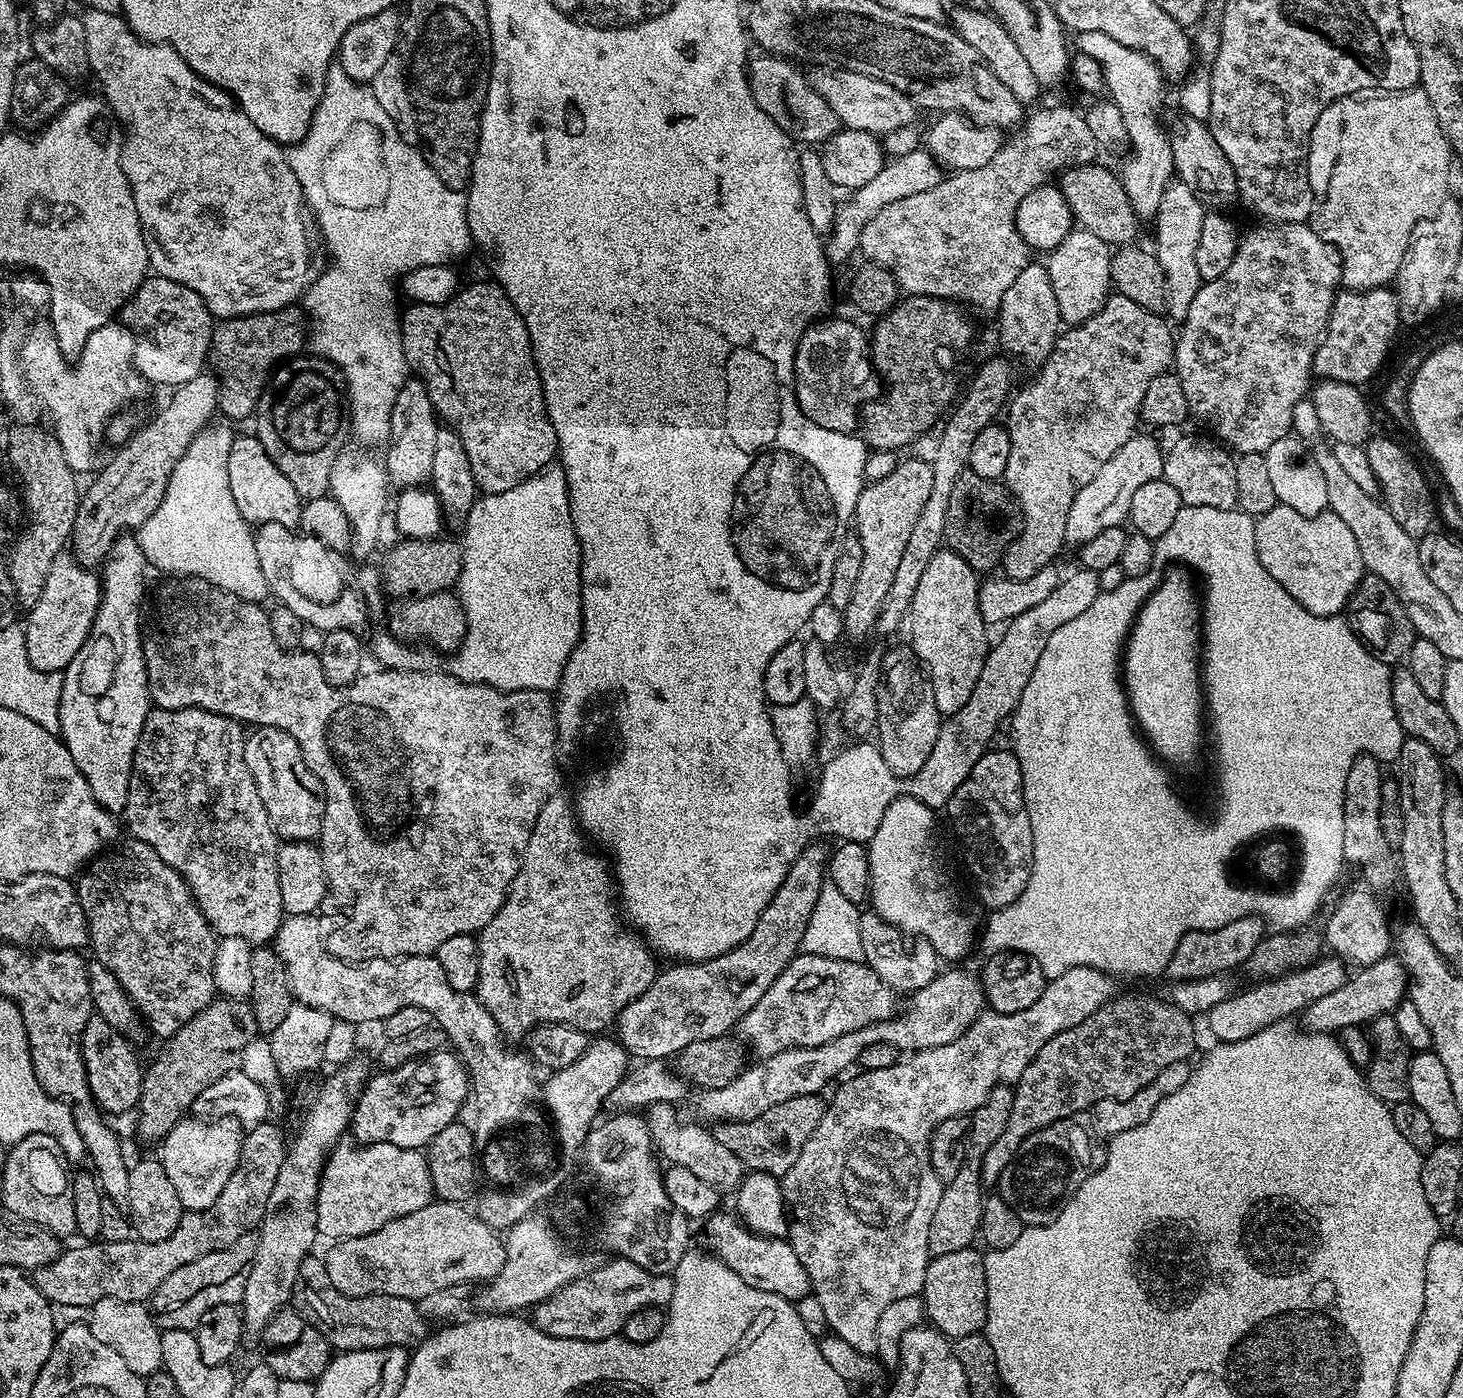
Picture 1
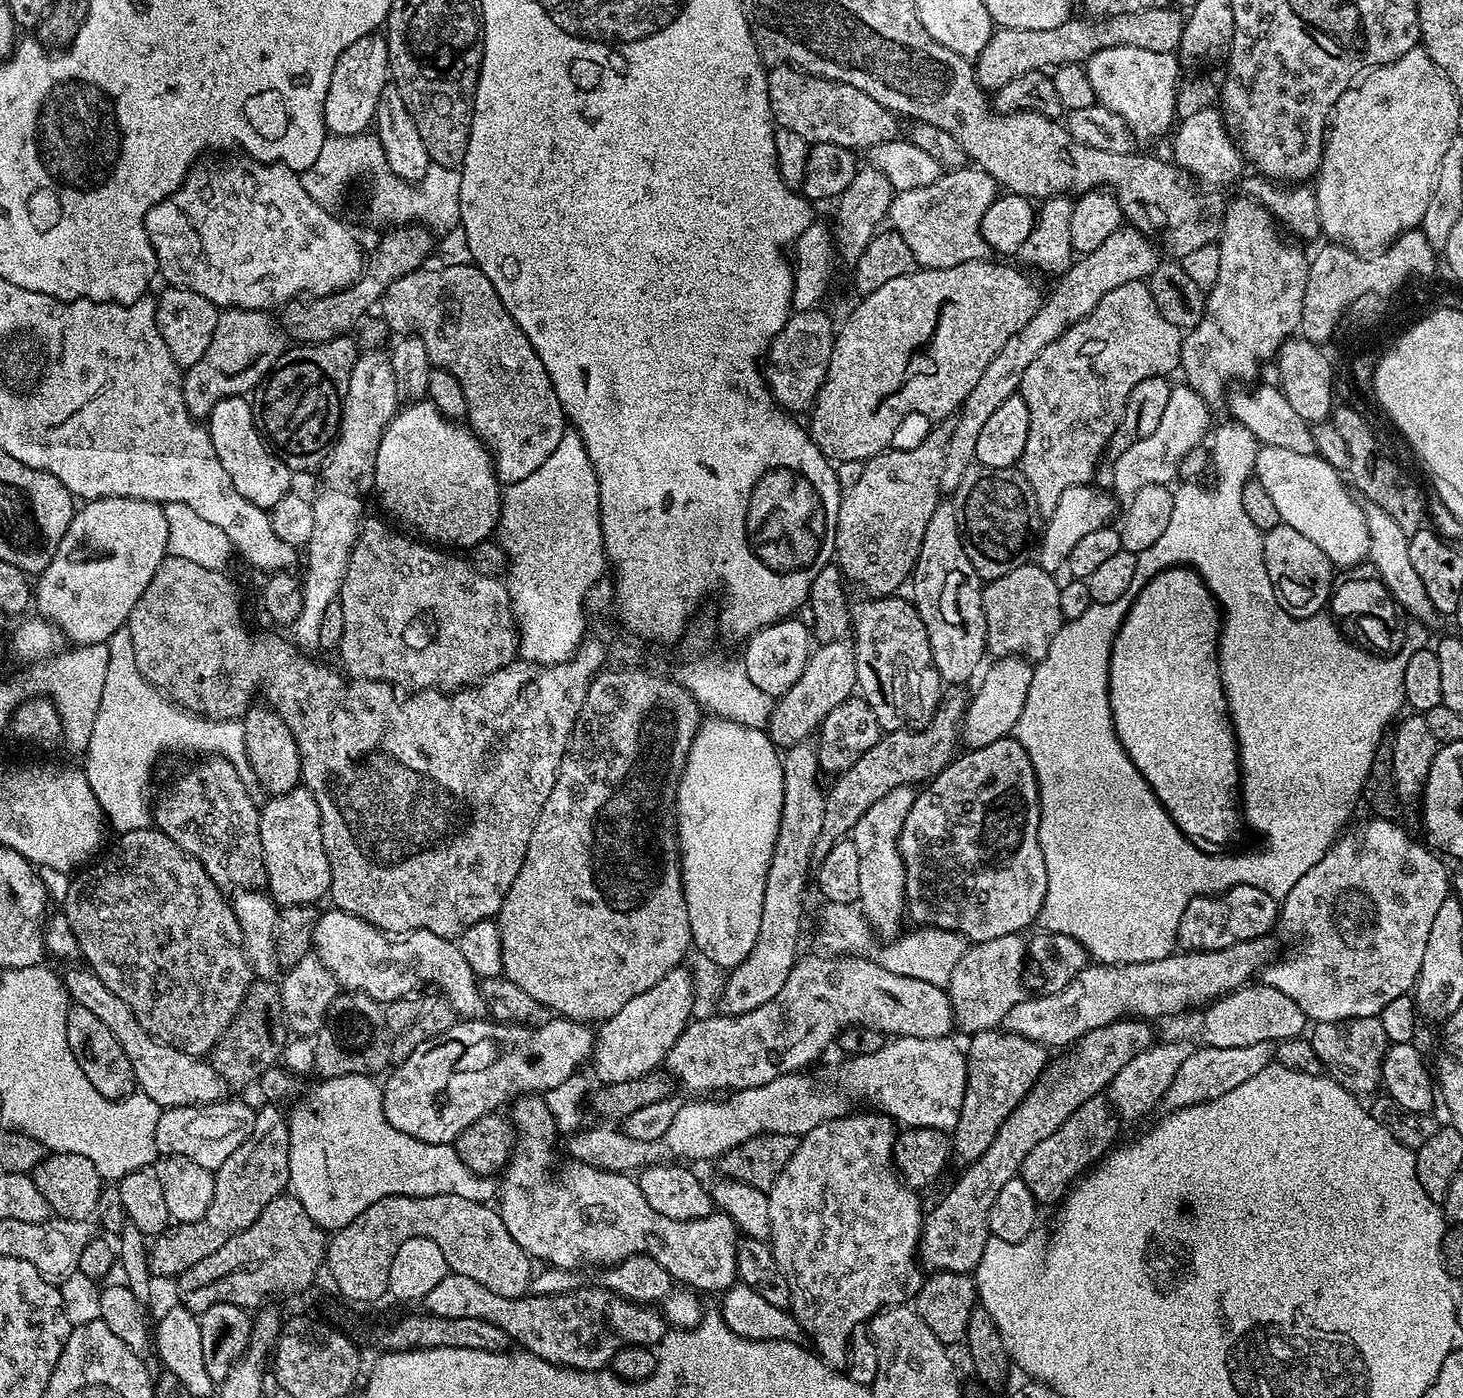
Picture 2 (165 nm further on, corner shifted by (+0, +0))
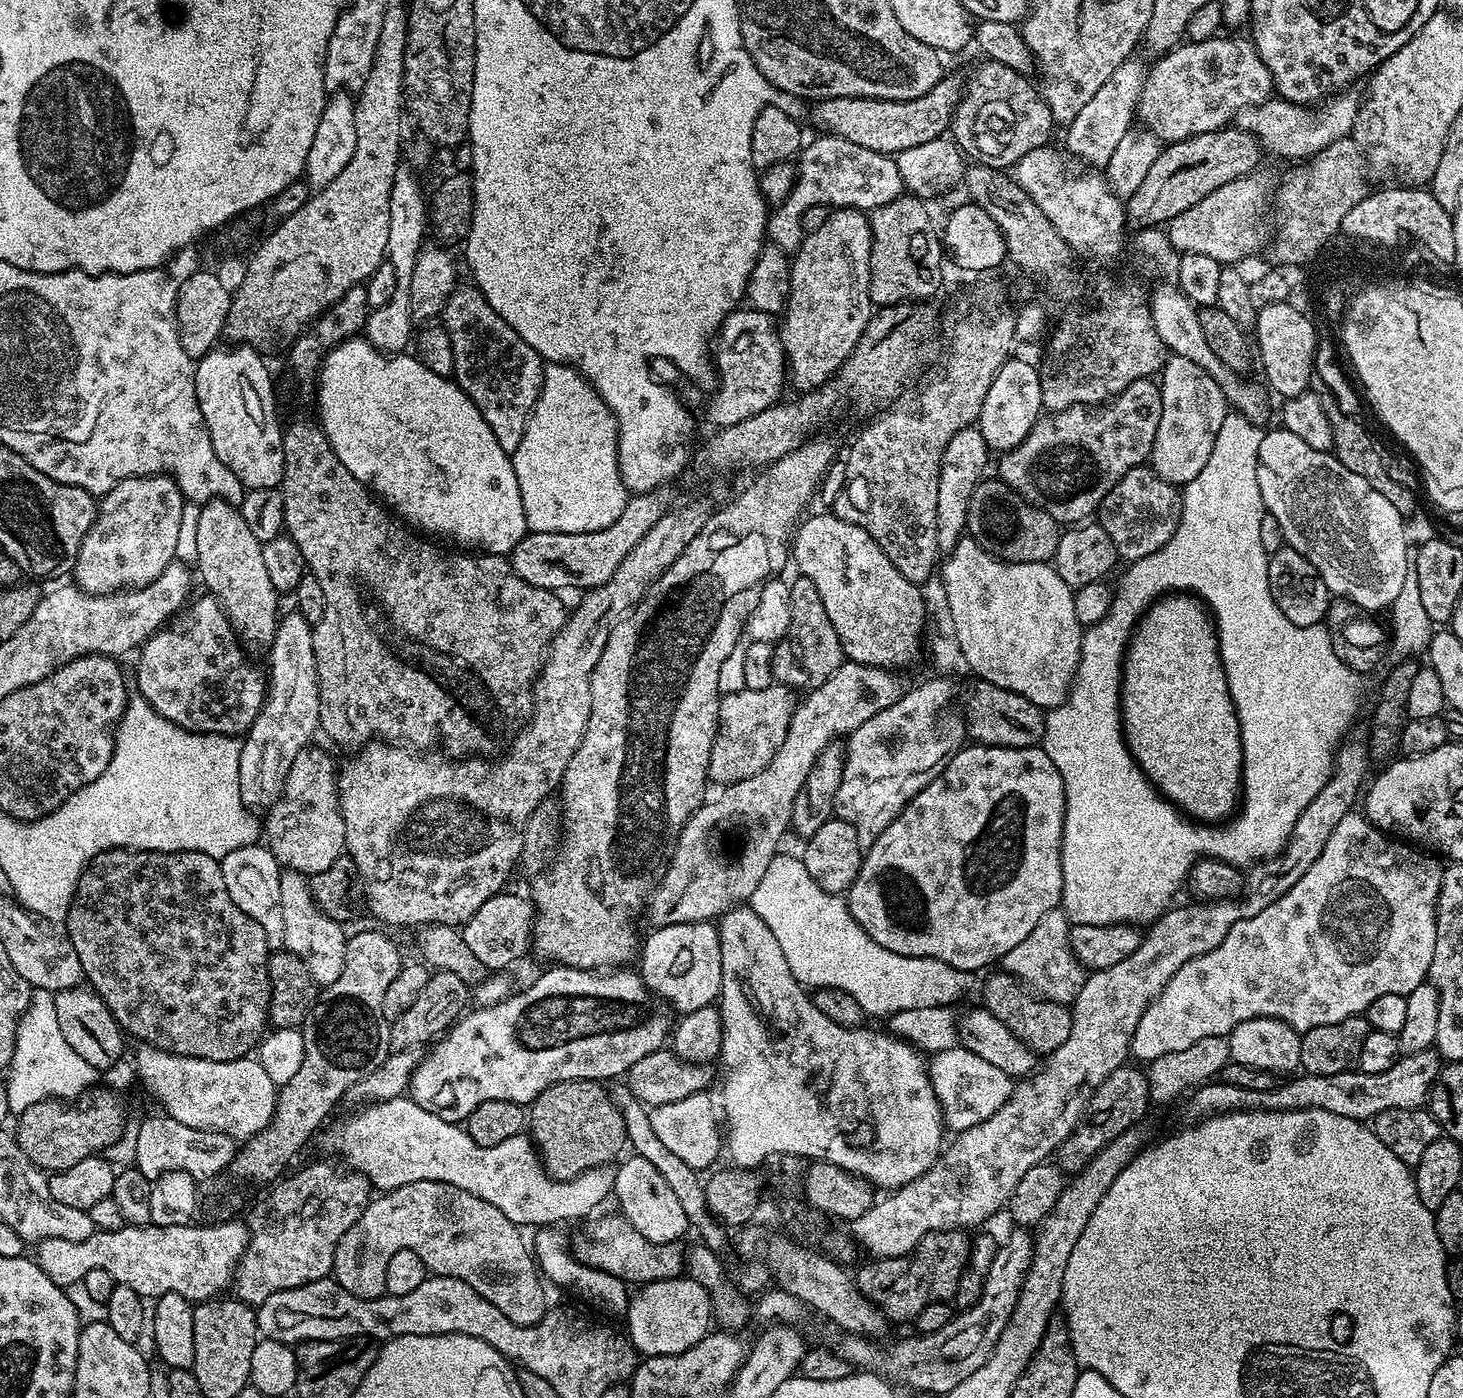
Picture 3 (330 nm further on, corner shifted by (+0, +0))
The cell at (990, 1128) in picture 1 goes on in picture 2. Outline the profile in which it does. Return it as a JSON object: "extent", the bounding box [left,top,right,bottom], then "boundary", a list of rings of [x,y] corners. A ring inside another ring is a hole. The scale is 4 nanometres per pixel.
{"extent":[950,1030,1050,1165],"boundary":[[[989,1030],[977,1032],[966,1044],[966,1059],[968,1062],[968,1081],[966,1094],[962,1098],[962,1110],[958,1114],[958,1122],[950,1136],[950,1152],[953,1157],[961,1160],[961,1165],[973,1164],[982,1154],[986,1154],[986,1146],[994,1142],[998,1130],[1002,1130],[1002,1122],[1010,1118],[1013,1110],[1026,1098],[1029,1090],[1036,1085],[1044,1069],[1050,1063],[1049,1049],[1044,1045],[1034,1042],[1025,1036],[1019,1036],[1007,1030]]]}

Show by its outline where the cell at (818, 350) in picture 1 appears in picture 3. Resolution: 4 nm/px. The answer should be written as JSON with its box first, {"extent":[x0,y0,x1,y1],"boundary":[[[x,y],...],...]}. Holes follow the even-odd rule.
{"extent":[708,306,786,428],"boundary":[[[741,306],[720,323],[714,340],[714,372],[720,385],[712,396],[708,416],[716,428],[734,426],[762,410],[772,408],[781,399],[786,386],[784,343],[777,321],[751,306]]]}

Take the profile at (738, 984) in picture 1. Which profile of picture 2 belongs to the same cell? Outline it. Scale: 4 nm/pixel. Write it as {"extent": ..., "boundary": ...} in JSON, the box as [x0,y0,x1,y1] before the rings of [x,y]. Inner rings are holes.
{"extent":[813,687,970,862],"boundary":[[[945,687],[940,697],[940,707],[932,715],[932,723],[925,728],[884,732],[870,750],[833,779],[836,781],[833,782],[832,789],[827,789],[824,798],[822,834],[818,834],[818,840],[814,842],[813,861],[819,862],[830,850],[830,846],[847,837],[858,818],[862,818],[862,814],[866,814],[866,810],[874,806],[878,798],[890,794],[890,790],[903,784],[923,785],[952,763],[958,752],[956,744],[958,746],[961,743],[961,724],[967,713],[969,701],[970,692],[967,687]]]}

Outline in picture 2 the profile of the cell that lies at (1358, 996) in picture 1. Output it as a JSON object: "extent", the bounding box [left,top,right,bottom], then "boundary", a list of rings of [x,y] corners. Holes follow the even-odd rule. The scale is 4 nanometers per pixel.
{"extent":[1162,1042,1274,1110],"boundary":[[[1254,1042],[1254,1046],[1222,1046],[1221,1048],[1197,1047],[1182,1062],[1178,1074],[1174,1074],[1174,1082],[1170,1082],[1170,1090],[1166,1090],[1162,1101],[1168,1110],[1189,1108],[1195,1104],[1208,1104],[1214,1098],[1222,1098],[1222,1094],[1230,1094],[1242,1082],[1250,1082],[1254,1074],[1262,1074],[1274,1060],[1273,1045],[1266,1042]]]}

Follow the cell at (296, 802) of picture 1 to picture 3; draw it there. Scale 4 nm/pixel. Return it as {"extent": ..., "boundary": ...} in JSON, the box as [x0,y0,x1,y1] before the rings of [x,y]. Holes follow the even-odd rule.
{"extent":[196,497,279,647],"boundary":[[[220,497],[199,507],[196,572],[205,588],[223,607],[237,636],[247,647],[269,647],[278,623],[279,593],[267,575],[262,543],[250,531],[239,509]]]}

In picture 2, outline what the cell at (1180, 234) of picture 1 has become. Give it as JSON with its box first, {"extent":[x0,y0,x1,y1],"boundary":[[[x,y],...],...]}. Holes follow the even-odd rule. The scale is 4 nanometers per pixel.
{"extent":[1171,107,1246,186],"boundary":[[[1212,107],[1199,108],[1194,114],[1183,117],[1175,131],[1174,137],[1176,136],[1176,138],[1172,142],[1173,157],[1171,156],[1171,159],[1176,167],[1191,174],[1201,185],[1208,184],[1204,186],[1228,184],[1231,180],[1238,179],[1240,171],[1246,168],[1241,149],[1226,123],[1221,109]]]}

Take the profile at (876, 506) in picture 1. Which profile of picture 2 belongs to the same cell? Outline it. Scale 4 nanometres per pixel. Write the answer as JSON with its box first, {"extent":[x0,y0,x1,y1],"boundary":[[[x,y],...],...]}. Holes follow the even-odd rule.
{"extent":[834,426,952,597],"boundary":[[[948,426],[933,428],[936,429],[917,448],[908,448],[905,452],[880,452],[874,459],[867,461],[862,470],[862,478],[854,486],[847,488],[840,497],[834,556],[845,577],[851,583],[853,580],[854,583],[861,584],[868,591],[865,593],[869,597],[890,596],[899,593],[903,584],[905,587],[922,550],[922,534],[926,534],[930,514],[934,514],[937,504],[941,503],[940,475],[944,465],[946,442],[952,429]]]}

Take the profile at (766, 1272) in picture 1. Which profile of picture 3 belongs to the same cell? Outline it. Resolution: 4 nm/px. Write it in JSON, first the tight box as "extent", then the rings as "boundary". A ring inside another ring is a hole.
{"extent":[570,1216,686,1286],"boundary":[[[599,1216],[591,1221],[593,1224],[588,1228],[588,1236],[592,1240],[571,1241],[570,1247],[582,1263],[594,1266],[606,1274],[614,1274],[632,1286],[649,1284],[655,1280],[674,1280],[685,1271],[686,1252],[680,1249],[679,1243],[655,1244],[642,1238],[642,1234],[630,1226],[625,1216]]]}

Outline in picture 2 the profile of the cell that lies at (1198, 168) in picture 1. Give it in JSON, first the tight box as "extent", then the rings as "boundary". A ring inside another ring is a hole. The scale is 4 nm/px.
{"extent":[1180,198,1309,402],"boundary":[[[1251,198],[1243,199],[1227,201],[1224,225],[1220,228],[1218,241],[1218,278],[1214,286],[1207,289],[1202,322],[1187,329],[1180,346],[1183,379],[1189,388],[1193,388],[1202,399],[1209,402],[1223,401],[1226,396],[1224,387],[1231,380],[1254,379],[1262,362],[1266,362],[1266,354],[1275,357],[1282,345],[1300,332],[1302,322],[1309,257],[1304,257],[1294,245],[1283,240],[1285,237],[1267,208]]]}

